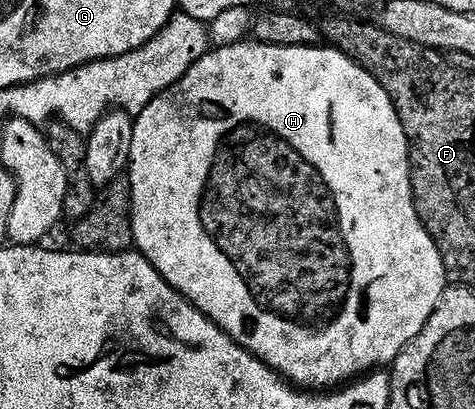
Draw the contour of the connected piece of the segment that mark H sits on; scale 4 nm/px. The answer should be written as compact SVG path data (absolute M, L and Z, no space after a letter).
M254 40L240 42L238 46L220 46L212 49L177 84L173 84L165 92L157 95L135 118L133 128L133 144L131 145L131 161L129 177L131 180L131 227L135 237L134 249L157 268L157 272L183 298L188 298L200 312L213 324L217 324L234 342L241 344L253 356L260 358L271 370L276 370L280 378L286 380L292 387L302 388L308 392L323 392L328 388L339 388L350 384L380 368L387 368L394 363L395 358L411 341L425 328L429 316L437 308L441 296L447 291L449 279L447 269L443 267L441 252L437 244L429 236L429 232L421 224L417 216L415 199L409 196L409 147L407 137L401 132L399 117L391 97L377 84L375 77L365 68L361 68L353 60L349 60L340 50L318 46L264 46Z

